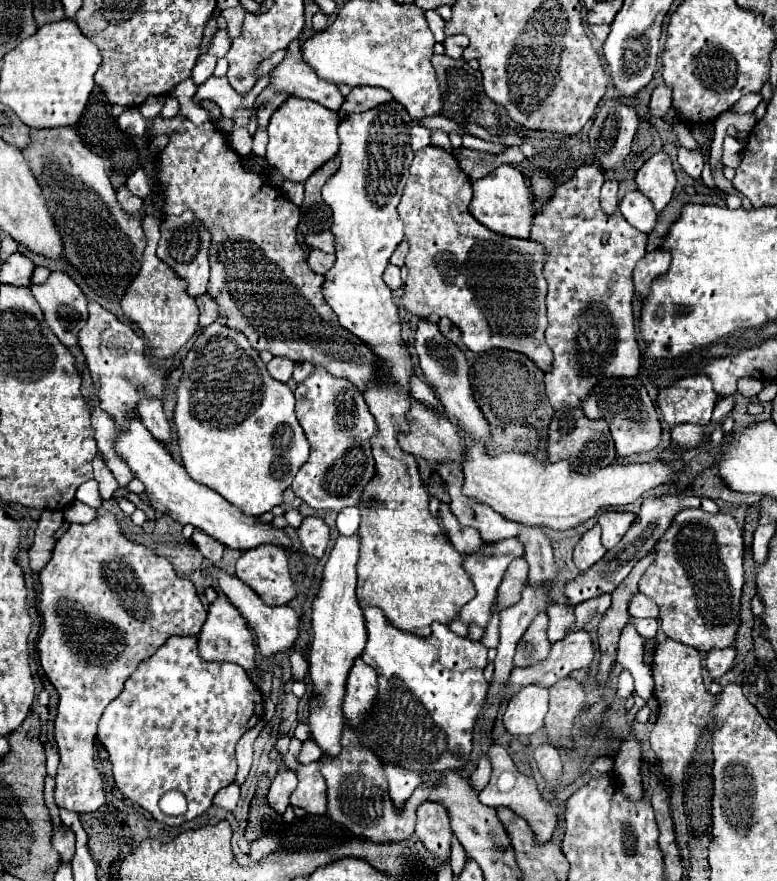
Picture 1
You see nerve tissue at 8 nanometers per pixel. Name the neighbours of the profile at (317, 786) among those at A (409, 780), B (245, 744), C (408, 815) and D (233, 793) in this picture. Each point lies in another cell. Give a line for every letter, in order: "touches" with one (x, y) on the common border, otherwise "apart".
A: apart
B: apart
C: touches (326, 786)
D: apart

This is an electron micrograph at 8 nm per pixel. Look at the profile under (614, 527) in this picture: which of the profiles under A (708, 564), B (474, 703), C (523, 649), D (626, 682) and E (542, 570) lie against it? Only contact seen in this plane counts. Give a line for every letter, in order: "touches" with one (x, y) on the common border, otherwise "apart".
A: apart
B: apart
C: apart
D: apart
E: apart

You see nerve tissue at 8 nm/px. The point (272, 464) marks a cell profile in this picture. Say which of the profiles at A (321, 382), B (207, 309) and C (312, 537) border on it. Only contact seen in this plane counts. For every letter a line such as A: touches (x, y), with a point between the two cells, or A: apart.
A: touches (305, 437)
B: touches (209, 324)
C: apart

